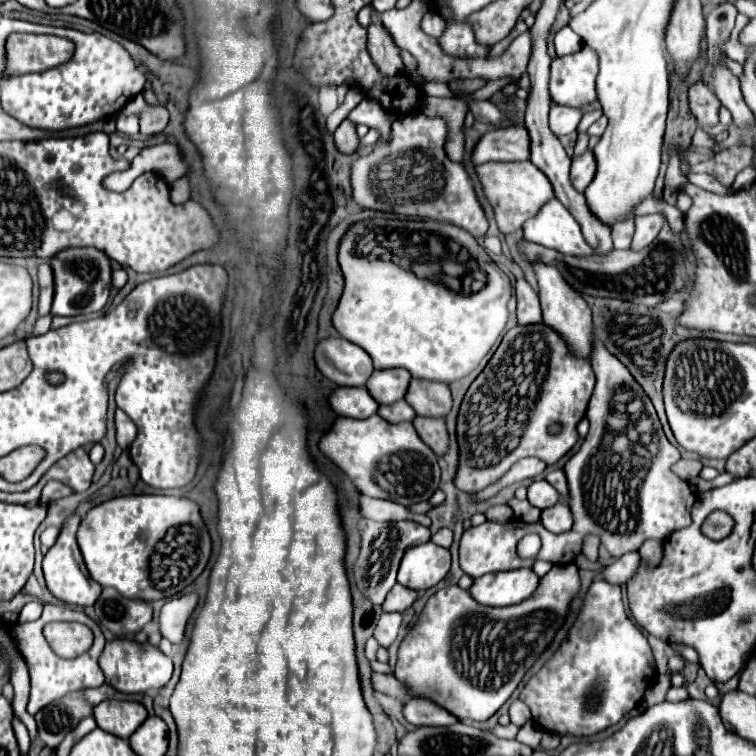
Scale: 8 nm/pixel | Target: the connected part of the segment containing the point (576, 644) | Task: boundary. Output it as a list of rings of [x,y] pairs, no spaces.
[[[594,580],[584,596],[578,620],[568,630],[566,640],[552,654],[552,658],[546,660],[544,668],[540,668],[528,680],[528,684],[520,692],[520,700],[530,708],[534,724],[544,730],[566,736],[594,736],[608,726],[618,724],[632,708],[636,708],[652,680],[654,656],[650,644],[646,636],[638,630],[638,626],[628,620],[620,588],[606,580]]]

